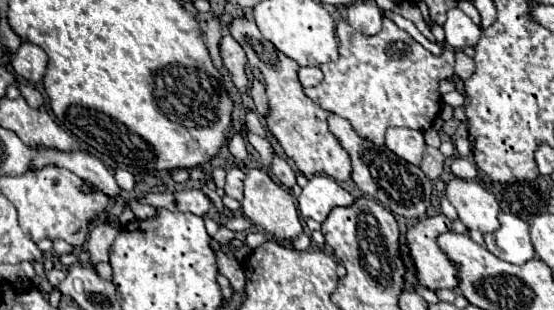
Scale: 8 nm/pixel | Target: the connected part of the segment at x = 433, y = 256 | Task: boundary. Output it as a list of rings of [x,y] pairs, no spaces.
[[[437,213],[417,221],[405,233],[405,243],[409,247],[409,257],[415,265],[417,279],[431,291],[453,289],[459,283],[455,265],[435,243],[435,237],[445,231],[451,231],[451,221],[443,213]]]

